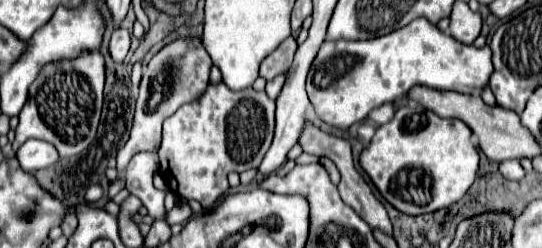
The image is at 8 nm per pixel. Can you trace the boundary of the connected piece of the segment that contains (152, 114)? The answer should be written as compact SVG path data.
M179 39L163 47L147 65L139 85L137 97L137 111L129 141L117 153L117 173L125 171L129 159L139 151L155 151L161 143L161 125L163 121L183 103L195 101L205 91L209 83L209 69L211 57L205 53L205 47L199 39Z

